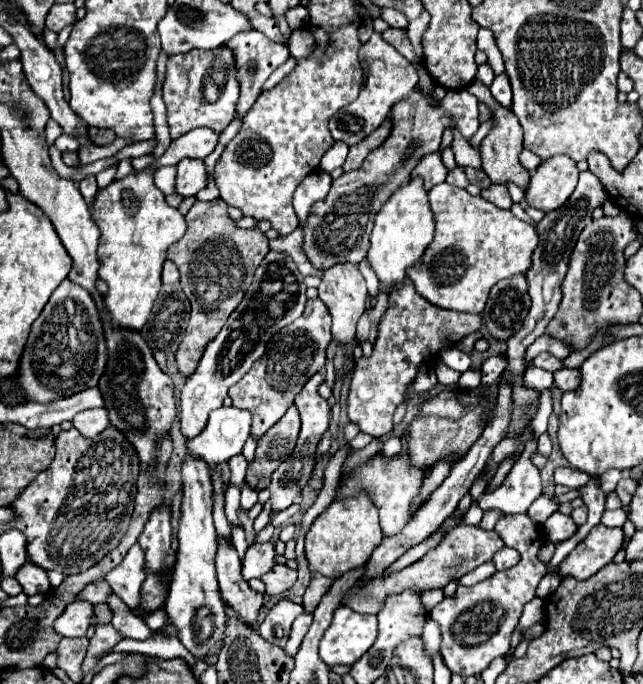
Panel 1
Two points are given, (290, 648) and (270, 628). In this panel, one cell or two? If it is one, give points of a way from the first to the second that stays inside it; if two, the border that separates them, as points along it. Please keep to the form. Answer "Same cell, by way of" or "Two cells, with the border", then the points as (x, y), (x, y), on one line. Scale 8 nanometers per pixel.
Two cells, with the border (284, 649), (284, 646), (288, 643), (289, 633), (291, 632), (292, 624), (294, 623), (294, 620), (296, 620), (296, 618), (303, 612), (304, 608)

